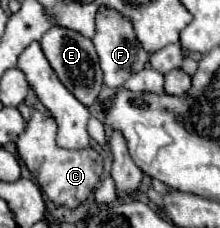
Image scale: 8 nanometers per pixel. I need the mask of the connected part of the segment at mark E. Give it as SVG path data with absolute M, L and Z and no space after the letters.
M54 24L46 36L42 36L40 40L42 50L50 62L50 66L54 68L54 72L58 74L60 82L84 104L84 106L92 106L98 100L100 88L102 88L102 70L98 64L98 54L94 50L94 44L90 38L82 36L80 32L74 32L70 28L62 28L58 24Z

